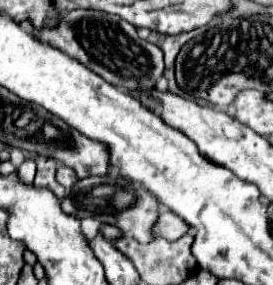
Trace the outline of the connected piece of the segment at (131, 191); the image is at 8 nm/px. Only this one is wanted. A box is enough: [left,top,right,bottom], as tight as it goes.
[62,178,158,242]

